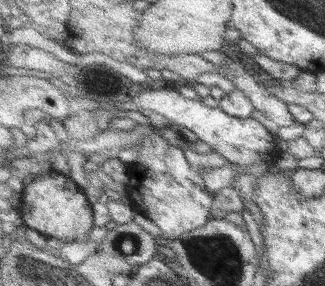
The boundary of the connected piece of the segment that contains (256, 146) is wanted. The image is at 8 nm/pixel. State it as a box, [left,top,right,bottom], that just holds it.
[133,85,282,168]

